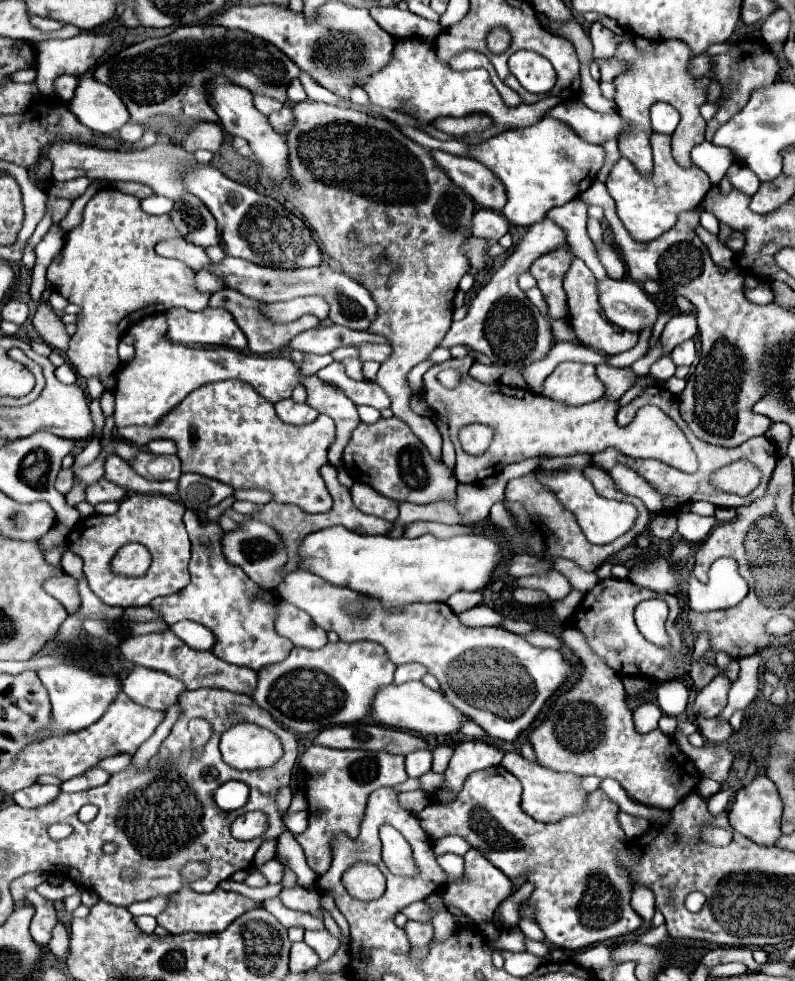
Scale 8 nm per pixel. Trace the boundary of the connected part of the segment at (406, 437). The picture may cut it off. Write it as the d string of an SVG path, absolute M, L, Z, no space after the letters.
M379 418L375 424L359 424L343 450L343 470L357 482L373 486L387 498L397 502L415 502L415 504L429 504L439 500L455 498L457 480L455 476L443 466L443 462L433 460L427 448L417 440L411 428L391 418Z

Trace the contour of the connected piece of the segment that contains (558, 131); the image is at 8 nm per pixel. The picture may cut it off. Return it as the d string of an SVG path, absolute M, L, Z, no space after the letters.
M545 116L523 130L509 130L483 144L471 146L471 152L505 184L509 198L501 214L515 226L541 222L551 208L577 198L585 188L589 188L589 184L593 184L605 162L603 148L581 140L573 128L551 116Z

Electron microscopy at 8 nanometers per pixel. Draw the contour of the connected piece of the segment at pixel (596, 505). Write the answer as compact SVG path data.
M565 466L561 470L557 468L549 474L545 474L541 470L533 470L533 474L537 474L541 484L547 486L555 494L555 498L563 504L563 508L573 512L573 516L577 518L577 524L581 526L583 534L587 536L587 540L591 544L609 544L609 542L617 540L619 536L623 536L625 532L629 532L629 528L633 528L633 524L637 522L637 508L629 502L607 500L607 498L599 496L591 484L591 480L583 474L581 466Z

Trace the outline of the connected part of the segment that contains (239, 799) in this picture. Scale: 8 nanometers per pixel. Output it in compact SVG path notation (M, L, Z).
M231 780L223 786L217 788L215 792L215 802L221 810L237 810L237 808L243 807L249 797L249 788L248 786L236 780Z

